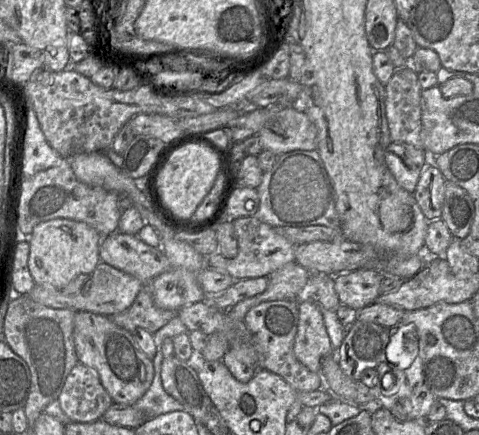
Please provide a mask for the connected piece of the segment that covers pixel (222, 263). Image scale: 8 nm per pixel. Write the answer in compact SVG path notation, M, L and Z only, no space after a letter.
M255 216L241 217L233 220L238 241L236 257L228 259L221 253L215 252L208 256L209 268L232 276L236 281L243 279L268 277L283 265L295 261L295 244L279 234L275 227L260 221Z

